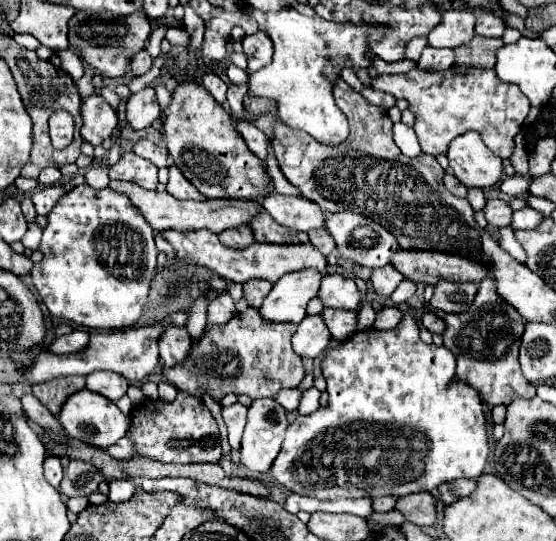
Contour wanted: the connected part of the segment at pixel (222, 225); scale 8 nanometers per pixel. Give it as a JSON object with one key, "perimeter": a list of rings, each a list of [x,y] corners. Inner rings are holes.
{"perimeter":[[[110,181],[110,187],[114,191],[126,193],[132,203],[140,209],[144,217],[152,223],[154,231],[166,231],[166,229],[176,229],[176,231],[198,231],[198,229],[208,229],[212,233],[220,233],[224,229],[232,229],[238,225],[250,223],[260,211],[262,205],[256,199],[204,199],[204,201],[182,201],[172,197],[168,191],[158,193],[158,191],[144,191],[144,187],[130,183],[130,181]]]}

